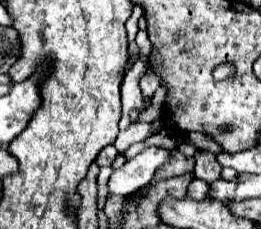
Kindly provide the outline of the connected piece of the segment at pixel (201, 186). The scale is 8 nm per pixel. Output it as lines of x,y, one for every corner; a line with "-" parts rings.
194,178
187,189
187,196
196,201
203,201
207,198
209,191
209,184
203,180

